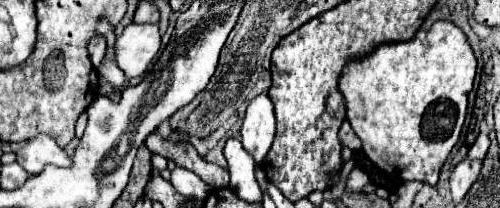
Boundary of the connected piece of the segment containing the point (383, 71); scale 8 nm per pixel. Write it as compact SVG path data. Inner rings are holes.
M437 21L429 29L425 43L419 39L401 43L383 43L371 53L351 59L341 73L339 91L345 97L347 121L363 143L363 153L385 173L401 181L423 181L435 185L439 171L447 161L451 149L459 141L461 127L467 113L467 95L473 89L477 59L467 43L463 31L451 21Z

